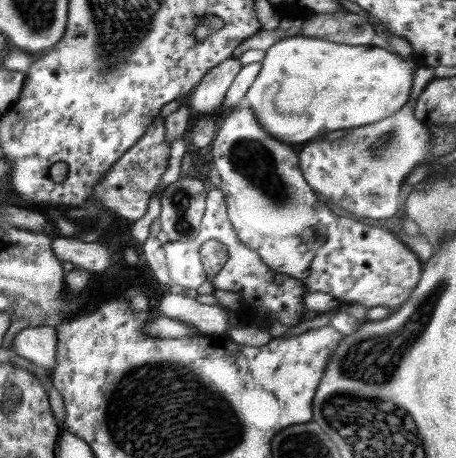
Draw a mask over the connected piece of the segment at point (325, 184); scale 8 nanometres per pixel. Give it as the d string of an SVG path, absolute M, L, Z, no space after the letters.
M420 65L415 72L413 85L410 93L410 100L396 112L396 114L392 114L390 118L384 118L384 120L380 120L380 122L374 122L374 124L359 126L358 128L354 128L354 130L350 130L350 134L346 134L344 138L336 138L334 142L312 142L312 144L306 144L302 150L300 150L300 154L298 154L299 160L299 168L302 172L302 176L306 180L306 183L314 190L316 193L322 193L322 196L326 196L332 204L337 205L338 208L342 208L352 215L355 218L371 218L371 219L386 219L391 218L401 212L400 202L398 202L398 196L400 196L400 188L403 183L406 182L407 177L413 172L414 168L422 165L423 162L426 163L431 158L434 158L434 155L431 155L432 152L432 144L431 144L431 134L429 134L429 127L427 127L423 122L420 122L420 119L417 119L414 116L415 102L417 98L422 94L426 85L434 78L434 67L428 65Z

